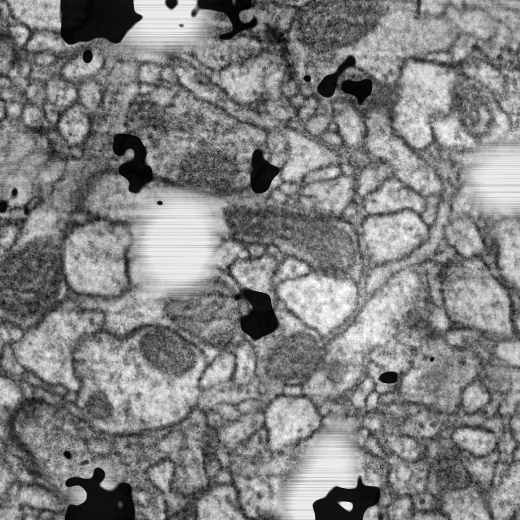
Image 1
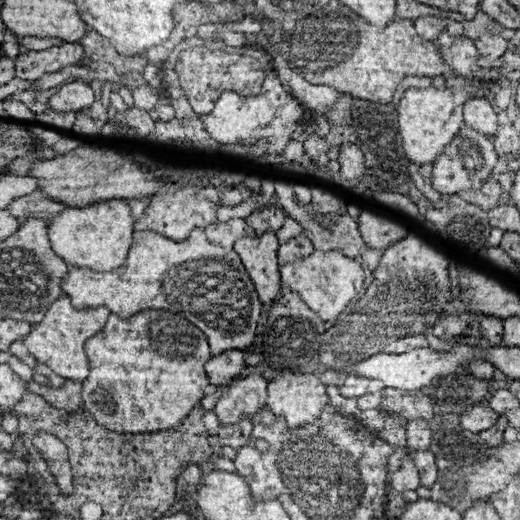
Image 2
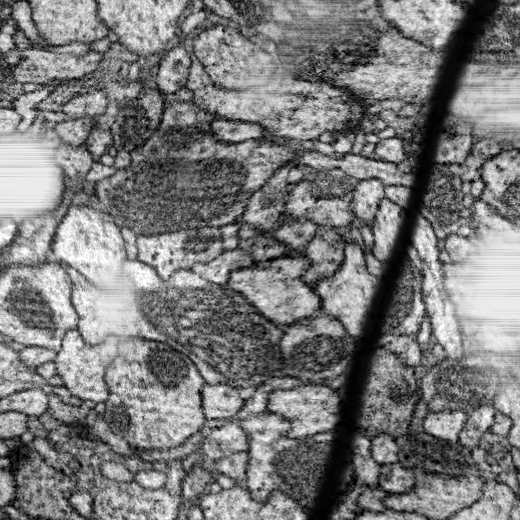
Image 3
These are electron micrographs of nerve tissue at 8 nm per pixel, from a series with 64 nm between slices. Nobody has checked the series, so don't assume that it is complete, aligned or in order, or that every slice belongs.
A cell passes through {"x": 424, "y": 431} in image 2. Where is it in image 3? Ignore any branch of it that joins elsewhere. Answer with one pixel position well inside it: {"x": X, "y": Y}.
{"x": 385, "y": 447}

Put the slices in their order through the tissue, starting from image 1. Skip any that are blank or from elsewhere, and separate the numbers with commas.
1, 2, 3

